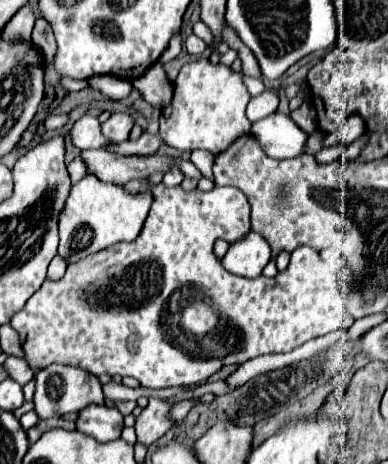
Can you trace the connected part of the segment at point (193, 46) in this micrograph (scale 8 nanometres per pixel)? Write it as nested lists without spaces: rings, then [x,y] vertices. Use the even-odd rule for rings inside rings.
[[[194,33],[186,37],[186,43],[184,43],[184,45],[186,45],[188,53],[190,53],[190,55],[194,55],[194,57],[202,55],[202,53],[204,53],[204,49],[206,49],[206,43],[204,43],[200,37],[196,37]]]

